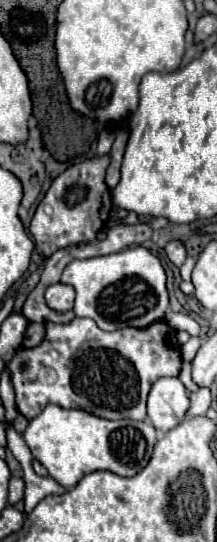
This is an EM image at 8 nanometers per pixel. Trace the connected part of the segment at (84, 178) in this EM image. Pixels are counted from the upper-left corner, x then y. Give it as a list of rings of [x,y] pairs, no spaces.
[[[110,156],[90,158],[70,166],[52,182],[50,190],[38,204],[32,216],[32,222],[28,226],[38,254],[42,254],[44,258],[50,258],[60,248],[96,240],[98,232],[108,222],[110,210],[112,210],[110,190],[104,182],[108,164],[110,164]]]

